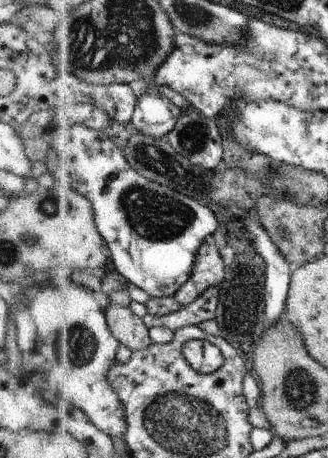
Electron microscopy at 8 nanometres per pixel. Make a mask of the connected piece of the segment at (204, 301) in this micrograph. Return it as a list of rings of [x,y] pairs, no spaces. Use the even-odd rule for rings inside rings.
[[[215,286],[192,305],[183,306],[179,311],[167,316],[155,317],[148,314],[144,321],[149,328],[162,326],[176,333],[188,326],[201,325],[203,321],[215,320],[218,317],[219,305],[220,289]]]

